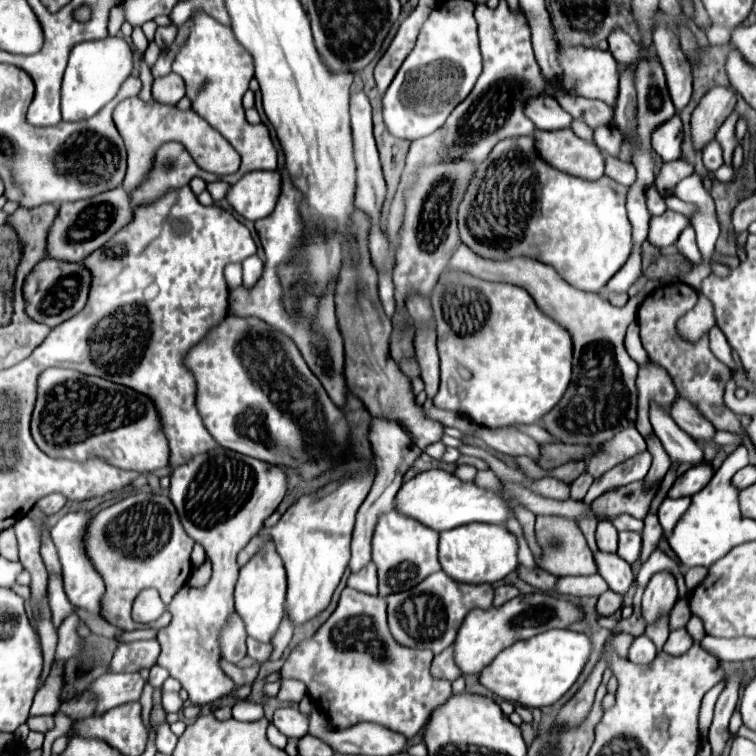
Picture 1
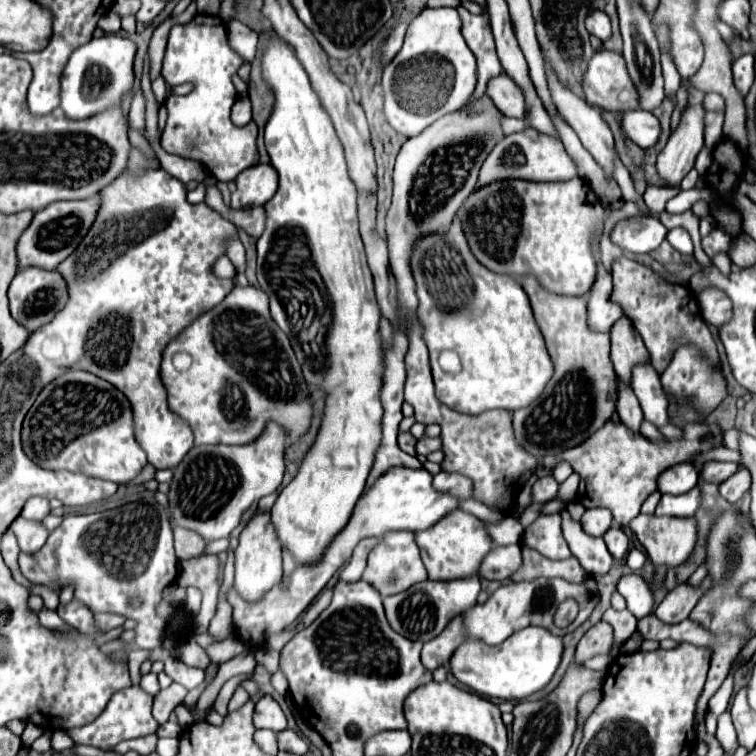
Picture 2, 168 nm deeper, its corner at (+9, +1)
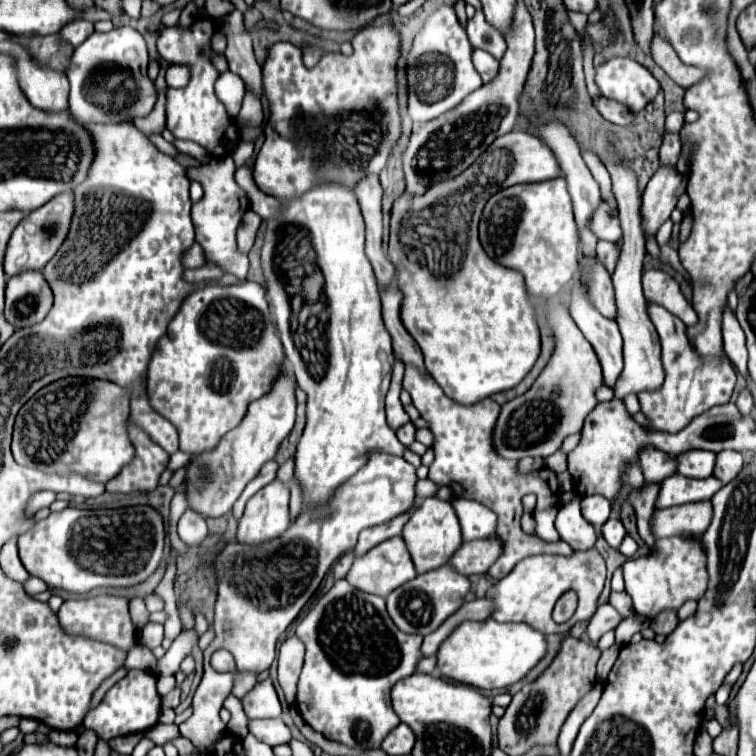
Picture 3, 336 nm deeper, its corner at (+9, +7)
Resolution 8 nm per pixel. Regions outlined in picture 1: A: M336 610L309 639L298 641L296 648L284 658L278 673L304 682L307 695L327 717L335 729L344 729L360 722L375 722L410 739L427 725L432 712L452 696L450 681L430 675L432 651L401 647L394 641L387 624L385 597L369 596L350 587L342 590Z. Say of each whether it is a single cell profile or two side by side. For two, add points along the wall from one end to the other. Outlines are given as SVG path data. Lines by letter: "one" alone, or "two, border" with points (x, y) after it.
A: one

